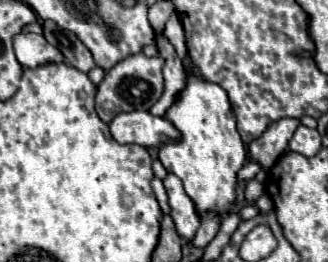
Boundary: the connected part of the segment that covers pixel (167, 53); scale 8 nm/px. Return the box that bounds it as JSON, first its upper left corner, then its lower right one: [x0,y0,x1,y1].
[150,37,186,117]

